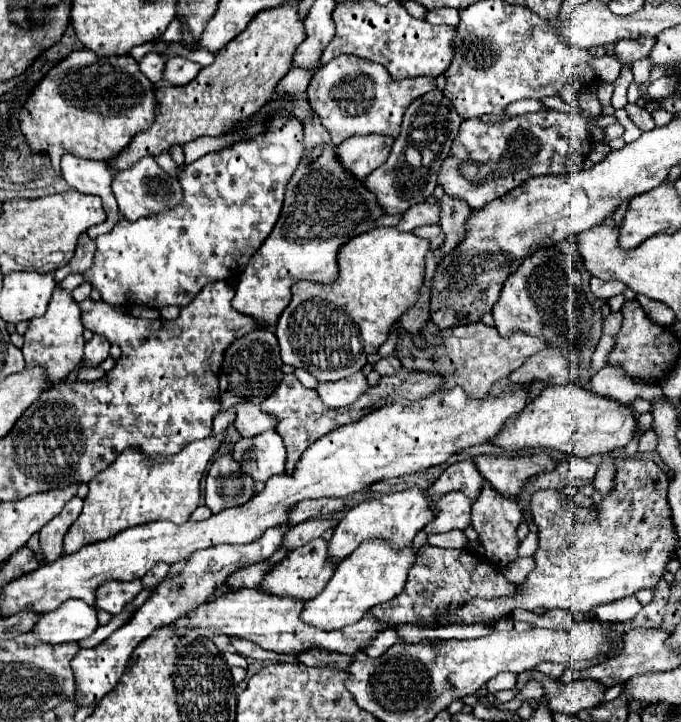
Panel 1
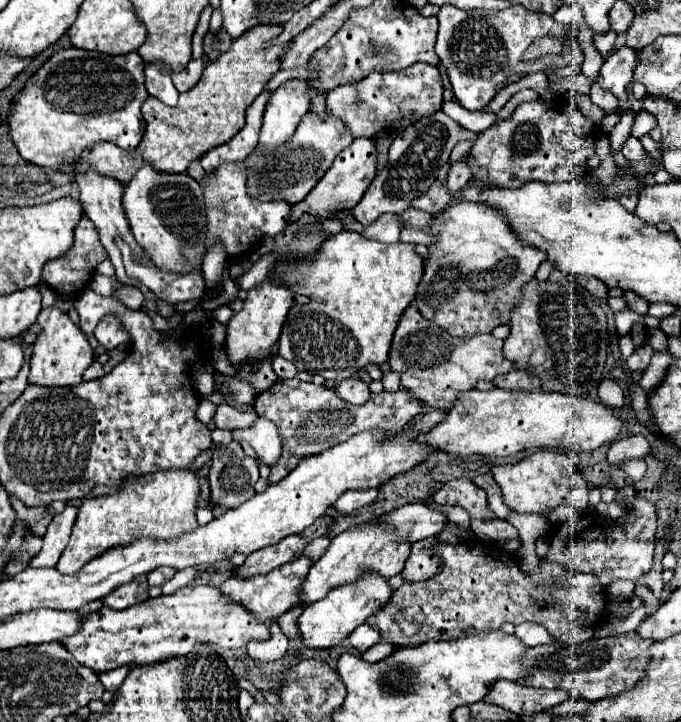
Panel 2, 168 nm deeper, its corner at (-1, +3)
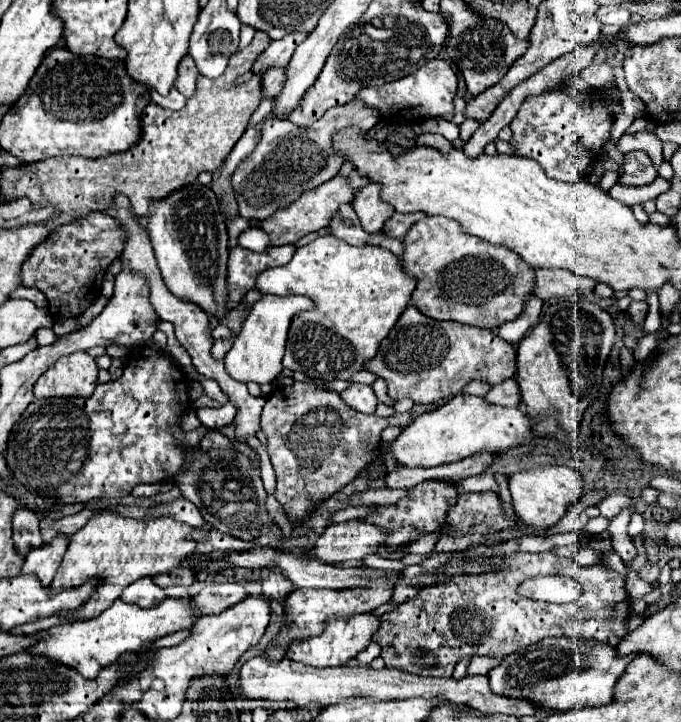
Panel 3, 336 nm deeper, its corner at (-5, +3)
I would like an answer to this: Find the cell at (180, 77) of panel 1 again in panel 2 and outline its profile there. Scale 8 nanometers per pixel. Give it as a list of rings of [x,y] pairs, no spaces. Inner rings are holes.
[[[191,60],[191,62],[185,66],[185,70],[173,72],[173,74],[171,74],[171,80],[173,80],[175,88],[177,88],[179,92],[191,90],[191,88],[199,82],[199,78],[201,78],[201,74],[203,74],[203,68],[205,68],[203,60]]]

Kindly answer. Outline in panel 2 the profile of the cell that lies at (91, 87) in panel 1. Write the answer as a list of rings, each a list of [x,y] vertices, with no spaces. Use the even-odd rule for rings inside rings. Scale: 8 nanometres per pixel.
[[[79,48],[59,50],[29,78],[17,100],[13,100],[13,108],[9,114],[9,134],[19,154],[27,162],[33,162],[41,168],[51,168],[71,176],[71,168],[79,164],[81,152],[97,142],[113,142],[123,150],[137,148],[145,132],[141,104],[149,96],[143,82],[143,66],[145,62],[137,52],[109,56],[103,52],[87,52]]]

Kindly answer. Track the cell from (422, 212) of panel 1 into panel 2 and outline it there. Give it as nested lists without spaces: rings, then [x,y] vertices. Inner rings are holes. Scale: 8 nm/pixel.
[[[383,214],[383,216],[379,216],[379,220],[375,220],[371,226],[365,228],[363,236],[369,236],[369,238],[385,242],[385,244],[391,244],[391,242],[399,240],[401,228],[403,228],[403,224],[401,224],[397,214]]]

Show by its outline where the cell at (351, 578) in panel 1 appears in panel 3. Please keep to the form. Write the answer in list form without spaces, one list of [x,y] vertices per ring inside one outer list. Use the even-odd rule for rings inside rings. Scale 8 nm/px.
[[[359,614],[353,618],[331,620],[321,636],[313,636],[303,642],[293,642],[287,650],[287,658],[299,664],[305,664],[305,666],[313,666],[313,668],[345,666],[351,658],[355,658],[361,652],[361,648],[369,646],[377,628],[379,628],[379,618],[375,618],[373,614]]]

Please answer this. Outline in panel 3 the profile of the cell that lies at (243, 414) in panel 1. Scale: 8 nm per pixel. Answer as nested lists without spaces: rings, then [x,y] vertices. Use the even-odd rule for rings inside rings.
[[[231,402],[221,408],[199,408],[197,418],[205,428],[223,428],[233,422],[235,408],[231,406]]]

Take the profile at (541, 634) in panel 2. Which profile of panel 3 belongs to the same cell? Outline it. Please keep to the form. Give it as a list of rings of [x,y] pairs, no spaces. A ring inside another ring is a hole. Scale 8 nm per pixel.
[[[471,658],[469,662],[469,668],[467,668],[467,674],[469,676],[477,676],[477,674],[487,674],[495,664],[499,664],[501,660],[499,658]]]

